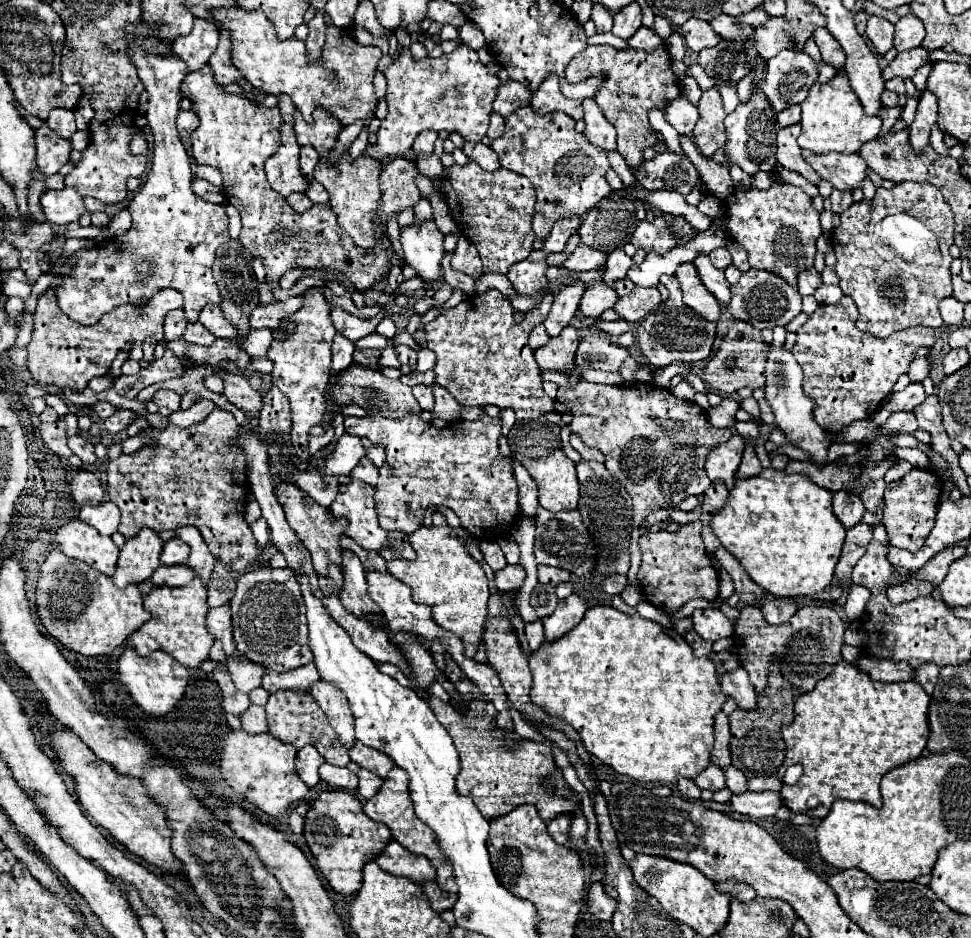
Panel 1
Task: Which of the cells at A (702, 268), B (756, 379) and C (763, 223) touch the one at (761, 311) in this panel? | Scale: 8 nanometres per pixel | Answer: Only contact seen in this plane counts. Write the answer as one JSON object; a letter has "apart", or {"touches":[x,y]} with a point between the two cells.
{"A":{"touches":[730,295]},"B":{"touches":[744,321]},"C":{"touches":[775,274]}}

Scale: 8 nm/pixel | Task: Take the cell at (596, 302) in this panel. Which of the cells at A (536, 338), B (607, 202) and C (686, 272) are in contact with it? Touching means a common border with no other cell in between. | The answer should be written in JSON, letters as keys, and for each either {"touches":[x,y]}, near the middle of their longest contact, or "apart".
{"A":"apart","B":"apart","C":"apart"}

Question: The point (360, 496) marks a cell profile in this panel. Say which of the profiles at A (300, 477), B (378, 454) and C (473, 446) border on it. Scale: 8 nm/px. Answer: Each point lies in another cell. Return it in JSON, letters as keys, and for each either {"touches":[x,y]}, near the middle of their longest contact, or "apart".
{"A":{"touches":[335,496]},"B":"apart","C":{"touches":[377,514]}}

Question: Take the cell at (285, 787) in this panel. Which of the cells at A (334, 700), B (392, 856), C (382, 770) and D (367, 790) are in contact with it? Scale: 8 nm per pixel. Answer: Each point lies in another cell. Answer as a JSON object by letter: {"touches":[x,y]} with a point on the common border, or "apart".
{"A":"apart","B":"apart","C":"apart","D":"apart"}

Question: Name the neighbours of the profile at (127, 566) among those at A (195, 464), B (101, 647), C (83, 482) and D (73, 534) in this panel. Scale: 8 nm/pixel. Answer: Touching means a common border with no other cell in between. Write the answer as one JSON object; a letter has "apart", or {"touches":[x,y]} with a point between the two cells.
{"A":{"touches":[140,529]},"B":{"touches":[119,586]},"C":"apart","D":{"touches":[116,563]}}

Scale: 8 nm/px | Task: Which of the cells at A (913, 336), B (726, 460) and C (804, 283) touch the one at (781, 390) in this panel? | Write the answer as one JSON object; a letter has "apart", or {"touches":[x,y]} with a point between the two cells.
{"A":{"touches":[808,395]},"B":"apart","C":"apart"}

